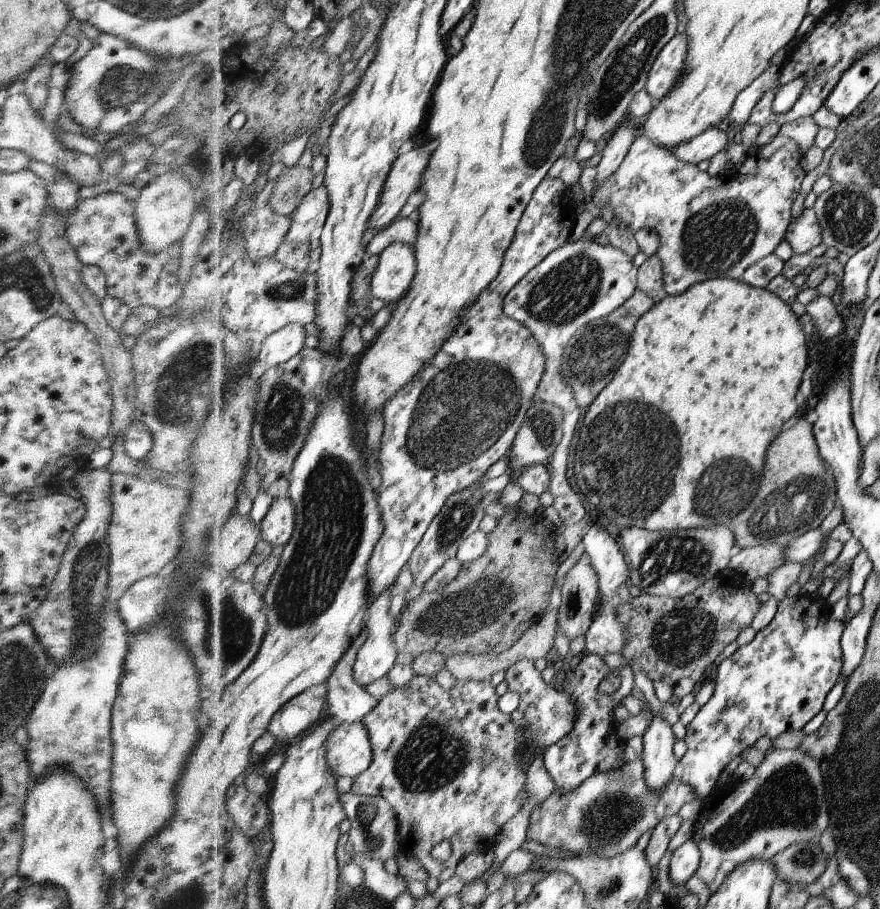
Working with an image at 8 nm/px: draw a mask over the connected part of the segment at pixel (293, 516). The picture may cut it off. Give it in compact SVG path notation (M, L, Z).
M284 497L275 499L269 512L262 520L262 538L272 546L287 546L297 527L297 504L293 499Z

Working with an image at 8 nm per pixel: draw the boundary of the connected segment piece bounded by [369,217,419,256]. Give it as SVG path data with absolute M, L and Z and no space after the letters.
M409 217L398 218L388 228L382 229L370 239L369 256L381 255L386 248L398 241L415 248L416 241L419 239L418 230L418 221L414 222Z

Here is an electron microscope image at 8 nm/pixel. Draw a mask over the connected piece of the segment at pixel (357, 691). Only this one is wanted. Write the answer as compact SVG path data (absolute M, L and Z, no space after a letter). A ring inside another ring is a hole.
M366 626L363 633L355 640L355 644L344 654L343 660L339 662L335 673L327 682L329 712L333 720L339 723L362 721L381 701L371 696L354 675L359 652L369 639L370 633L371 630Z

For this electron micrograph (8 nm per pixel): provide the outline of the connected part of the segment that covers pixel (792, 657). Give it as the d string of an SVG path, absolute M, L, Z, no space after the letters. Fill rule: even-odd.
M818 592L811 595L798 594L797 596L784 597L777 604L777 613L772 621L766 627L759 630L751 642L739 646L731 657L727 657L720 663L718 670L716 670L716 678L713 681L714 692L712 697L704 706L700 707L694 719L687 725L687 731L684 737L687 750L681 760L678 761L673 772L674 779L680 780L685 785L691 786L692 790L695 790L695 794L698 795L696 799L703 801L716 790L716 780L718 780L718 776L722 774L722 770L724 770L736 756L742 754L742 750L754 747L754 743L759 738L762 738L762 736L768 736L773 745L775 738L780 736L782 732L802 730L806 722L812 720L812 718L822 710L826 695L834 688L834 685L840 679L843 666L842 636L846 626L841 620L834 620L834 618L832 618L831 607L832 606L828 604L826 599L823 599Z

